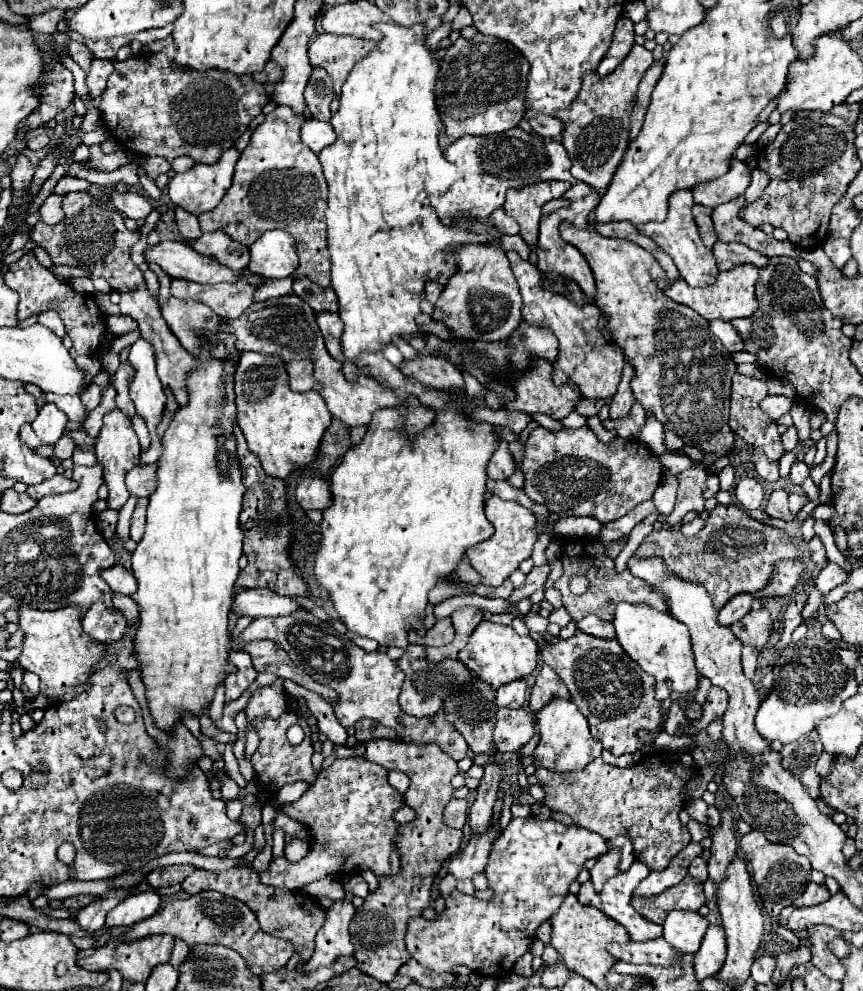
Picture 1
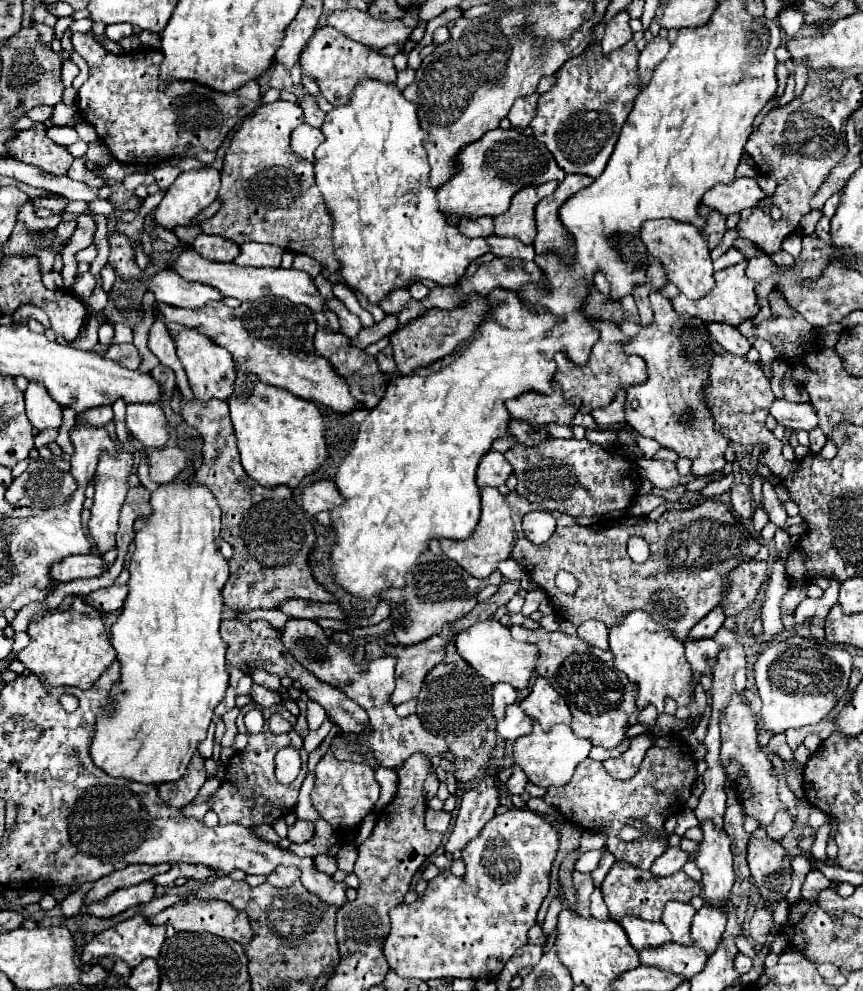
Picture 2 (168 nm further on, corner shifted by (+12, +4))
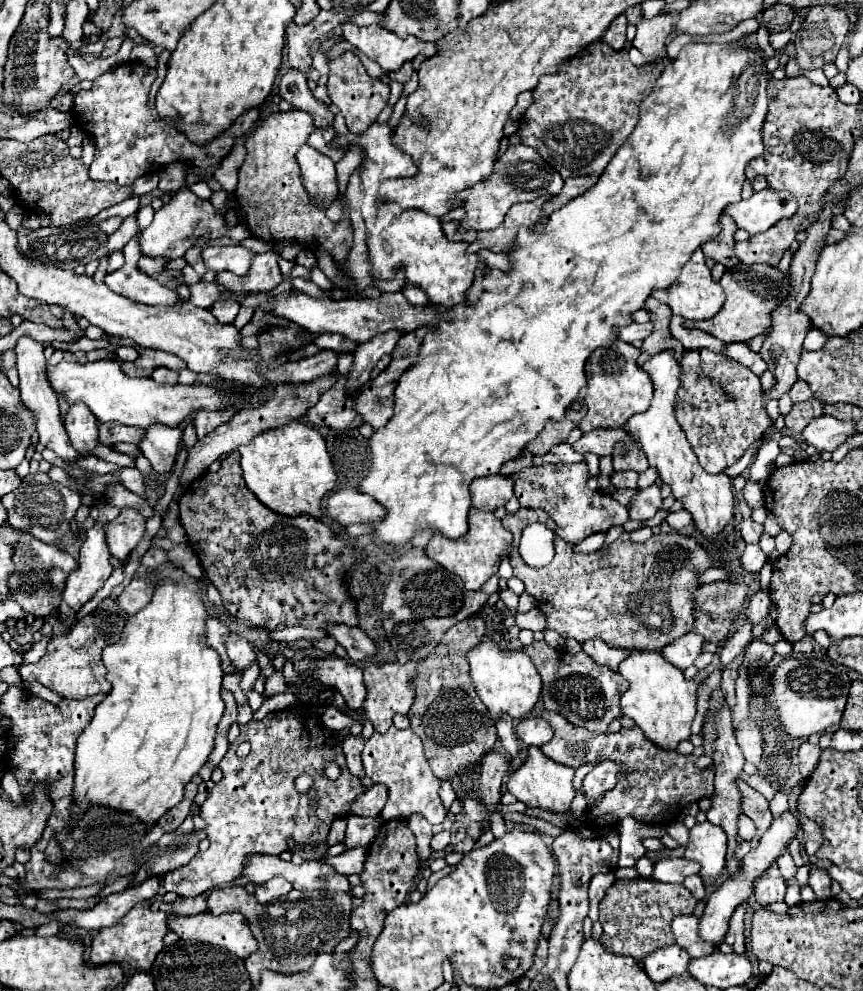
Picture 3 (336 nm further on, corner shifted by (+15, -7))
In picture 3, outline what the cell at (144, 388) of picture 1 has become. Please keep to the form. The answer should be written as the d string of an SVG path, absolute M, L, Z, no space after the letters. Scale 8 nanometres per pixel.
M153 424L147 430L139 448L141 448L143 456L151 462L151 466L157 474L171 472L171 468L175 464L177 450L179 450L181 434L183 432L179 428L169 428L163 424Z

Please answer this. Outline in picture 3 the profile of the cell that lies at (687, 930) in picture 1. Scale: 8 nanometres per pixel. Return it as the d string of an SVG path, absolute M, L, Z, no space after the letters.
M677 916L673 920L671 928L677 938L677 944L681 948L685 948L691 958L701 958L715 950L715 944L709 944L697 936L697 928L699 928L697 916Z

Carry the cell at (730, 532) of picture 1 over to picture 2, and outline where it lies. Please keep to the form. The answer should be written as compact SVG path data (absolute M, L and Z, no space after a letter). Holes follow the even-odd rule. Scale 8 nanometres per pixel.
M510 491L506 501L512 509L518 535L512 559L518 561L546 591L554 611L574 625L598 619L610 627L624 613L642 609L682 641L690 629L724 599L724 587L728 587L724 585L724 577L728 577L728 573L742 561L750 561L762 547L724 503L712 499L702 501L694 509L670 509L656 521L634 515L622 517L604 531L596 527L580 527L574 517L554 511L556 531L542 545L534 545L524 535L520 523L522 517L532 511L532 503L516 491ZM632 535L640 535L648 541L648 561L634 563L628 557L626 541ZM560 569L576 575L580 581L576 593L566 595L554 587L554 577Z

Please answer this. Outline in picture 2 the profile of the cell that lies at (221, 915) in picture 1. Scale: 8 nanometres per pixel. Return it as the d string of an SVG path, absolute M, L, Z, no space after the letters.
M194 899L194 901L178 901L170 907L166 907L164 911L160 911L158 915L148 919L150 925L172 925L176 931L206 931L218 937L228 937L238 941L240 945L248 945L254 937L254 931L250 927L248 915L240 913L238 909L234 909L232 905L228 905L226 901L204 901L204 899Z

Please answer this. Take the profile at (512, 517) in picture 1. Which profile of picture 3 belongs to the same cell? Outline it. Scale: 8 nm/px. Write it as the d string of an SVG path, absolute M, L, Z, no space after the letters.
M471 508L467 534L457 540L449 540L441 536L441 532L433 532L429 544L425 546L425 554L437 564L441 564L445 570L457 574L465 582L465 588L479 590L493 574L497 574L499 562L503 556L507 556L509 548L511 548L511 532L503 528L501 520L495 518L493 512Z

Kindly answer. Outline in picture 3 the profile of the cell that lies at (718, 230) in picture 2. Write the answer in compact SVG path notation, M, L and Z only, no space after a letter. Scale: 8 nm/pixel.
M725 214L721 216L721 222L725 226L723 234L717 236L717 238L713 238L713 240L709 240L709 242L705 242L701 246L701 250L703 250L705 256L713 258L715 262L719 262L719 264L723 264L727 268L733 268L735 264L739 264L739 260L737 260L737 256L733 252L737 224L735 224L735 220L731 216L725 216Z

